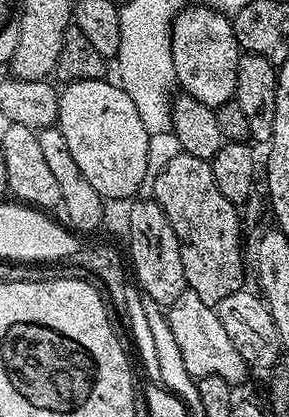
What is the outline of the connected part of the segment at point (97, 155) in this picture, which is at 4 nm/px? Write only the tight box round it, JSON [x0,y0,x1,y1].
[56,79,152,201]

